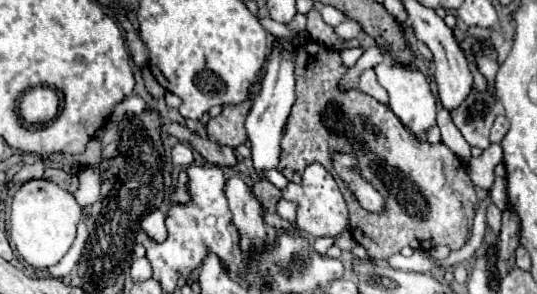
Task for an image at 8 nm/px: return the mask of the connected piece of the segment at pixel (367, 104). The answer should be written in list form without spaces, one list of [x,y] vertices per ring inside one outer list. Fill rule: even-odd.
[[[316,41],[298,47],[296,103],[288,117],[288,131],[282,137],[276,169],[288,181],[296,181],[312,163],[320,163],[326,171],[332,171],[332,151],[352,151],[358,155],[362,175],[372,181],[388,203],[384,215],[368,215],[368,211],[352,199],[344,183],[338,183],[350,211],[350,233],[376,261],[384,261],[404,245],[412,249],[432,249],[438,245],[446,245],[452,251],[460,249],[470,239],[474,205],[478,201],[464,163],[444,143],[416,143],[416,139],[400,127],[400,119],[376,99],[358,89],[340,91],[338,81],[344,71],[348,69],[340,65],[340,55],[336,51]],[[360,115],[366,115],[382,135],[376,137],[374,133],[366,133]]]

